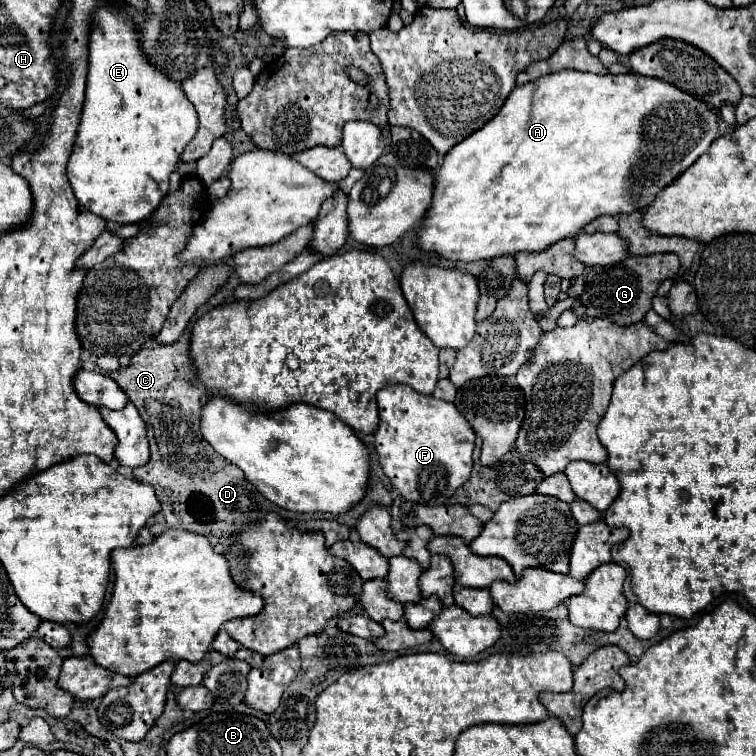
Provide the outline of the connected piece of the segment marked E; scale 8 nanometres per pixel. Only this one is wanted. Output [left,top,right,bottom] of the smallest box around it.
[68,6,198,224]

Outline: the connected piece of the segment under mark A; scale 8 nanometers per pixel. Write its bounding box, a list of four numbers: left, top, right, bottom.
[416,70,718,262]

